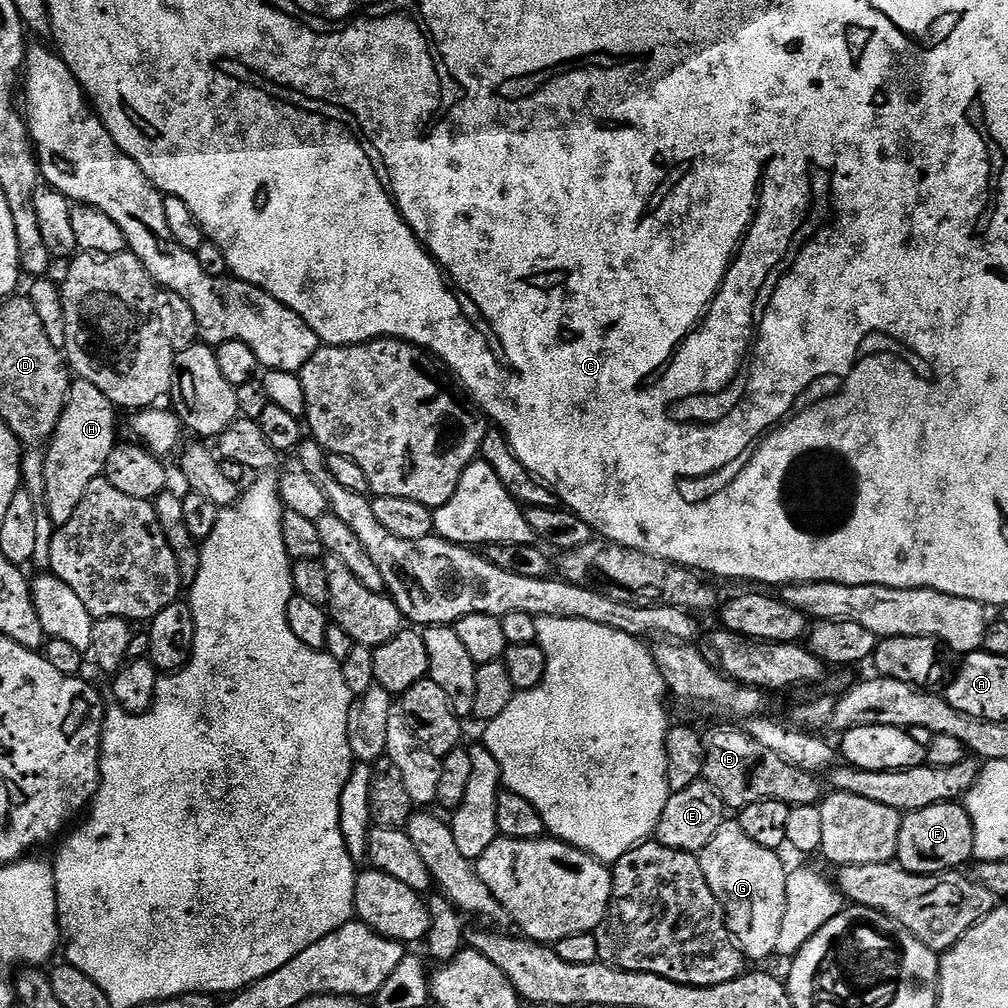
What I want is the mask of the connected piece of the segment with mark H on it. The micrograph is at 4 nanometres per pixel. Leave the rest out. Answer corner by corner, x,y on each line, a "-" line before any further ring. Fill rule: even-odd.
79,378
71,381
62,418
44,452
42,508
53,525
70,522
70,518
74,518
74,510
78,510
82,503
90,482
103,477
106,462
118,443
116,415
116,405
110,402
110,398
106,398
106,394
102,394
102,390
98,390
98,386
94,386
94,382

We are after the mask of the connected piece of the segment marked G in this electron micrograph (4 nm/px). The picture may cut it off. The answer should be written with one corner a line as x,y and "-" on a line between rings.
725,822
718,826
718,834
710,838
710,842
698,854
702,874
706,874
706,882
710,890
714,890
714,898
724,911
724,923
728,926
728,932
736,941
736,947
744,954
745,961
768,960
777,955
778,933
782,931
782,917
786,914
786,882
788,881
789,869
784,868
780,861
779,851
758,846
750,837
742,831
738,822

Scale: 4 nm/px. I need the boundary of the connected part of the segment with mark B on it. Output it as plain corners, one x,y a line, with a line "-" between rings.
739,727
720,728
704,736
706,762
703,783
708,784
720,795
725,809
739,810
754,802
777,800
791,807
819,805
822,800
820,784
813,773
784,760
773,750
766,750
760,739
748,737

